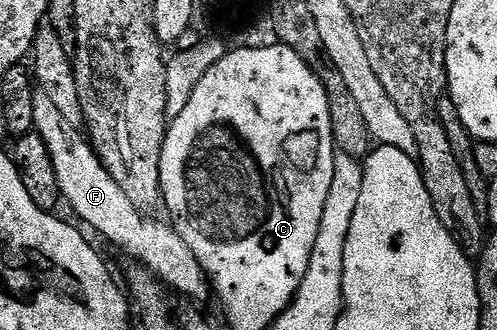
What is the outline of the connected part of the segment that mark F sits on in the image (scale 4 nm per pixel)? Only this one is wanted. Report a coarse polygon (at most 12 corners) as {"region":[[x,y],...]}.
{"region":[[41,89],[34,133],[84,227],[195,304],[213,291],[166,221],[121,192]]}

